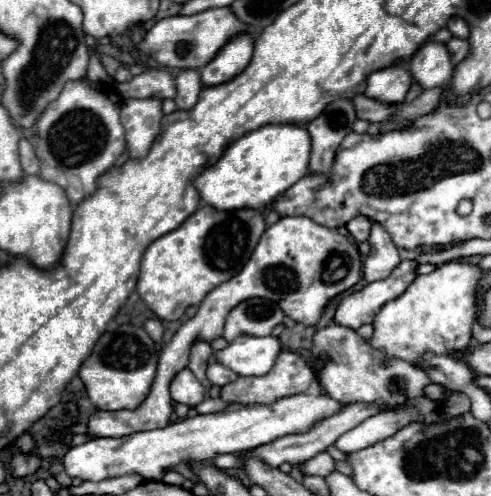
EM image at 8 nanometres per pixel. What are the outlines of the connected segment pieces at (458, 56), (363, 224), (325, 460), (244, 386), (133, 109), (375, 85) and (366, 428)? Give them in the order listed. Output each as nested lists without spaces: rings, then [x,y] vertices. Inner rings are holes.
[[[450,38],[450,42],[446,44],[446,48],[448,48],[450,56],[452,56],[452,64],[456,66],[456,64],[460,64],[460,62],[466,58],[466,54],[468,54],[468,50],[470,50],[470,44],[468,44],[468,40]]]
[[[354,216],[348,224],[346,224],[350,236],[356,240],[356,242],[364,242],[370,234],[370,220],[366,216]]]
[[[322,452],[322,454],[306,460],[302,466],[304,466],[306,474],[316,474],[316,476],[324,476],[324,478],[326,478],[330,472],[336,470],[334,458],[332,458],[328,452]]]
[[[284,350],[274,368],[264,374],[264,376],[246,376],[246,378],[238,378],[230,384],[226,384],[220,392],[222,400],[226,402],[238,402],[238,404],[272,404],[284,396],[294,396],[300,392],[310,392],[316,386],[316,374],[312,370],[312,366],[300,358],[300,354]]]
[[[144,98],[144,100],[126,100],[120,112],[122,126],[126,130],[126,146],[130,160],[140,160],[146,156],[152,140],[160,134],[162,120],[162,100]]]
[[[396,64],[378,72],[372,72],[368,76],[368,86],[364,96],[372,100],[380,100],[382,104],[400,104],[404,102],[404,96],[410,90],[410,86],[412,86],[412,80],[408,78],[406,66]]]
[[[386,410],[378,412],[376,416],[370,416],[356,428],[348,430],[336,440],[336,448],[342,450],[344,454],[358,452],[362,448],[368,448],[372,444],[378,444],[390,436],[394,436],[400,428],[410,424],[412,420],[418,420],[414,410]]]

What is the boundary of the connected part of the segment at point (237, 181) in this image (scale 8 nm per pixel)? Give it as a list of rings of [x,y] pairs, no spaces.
[[[268,124],[228,146],[214,166],[208,166],[194,178],[194,188],[198,190],[200,200],[216,210],[260,210],[270,206],[292,184],[308,174],[308,160],[310,134],[304,128],[294,124]]]

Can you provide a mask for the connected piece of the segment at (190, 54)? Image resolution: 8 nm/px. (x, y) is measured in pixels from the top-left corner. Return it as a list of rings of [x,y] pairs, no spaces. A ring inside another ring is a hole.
[[[230,6],[226,8],[210,8],[192,16],[172,16],[158,20],[152,30],[146,34],[146,38],[140,42],[138,50],[144,54],[150,54],[156,62],[168,66],[168,68],[200,68],[208,64],[228,40],[240,36],[240,34],[252,34],[254,28],[250,24],[244,24],[242,20],[236,20],[236,14]],[[178,44],[186,44],[186,54],[178,52]]]

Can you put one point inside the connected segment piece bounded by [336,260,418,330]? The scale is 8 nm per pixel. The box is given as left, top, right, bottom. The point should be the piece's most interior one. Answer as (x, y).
(359, 308)

